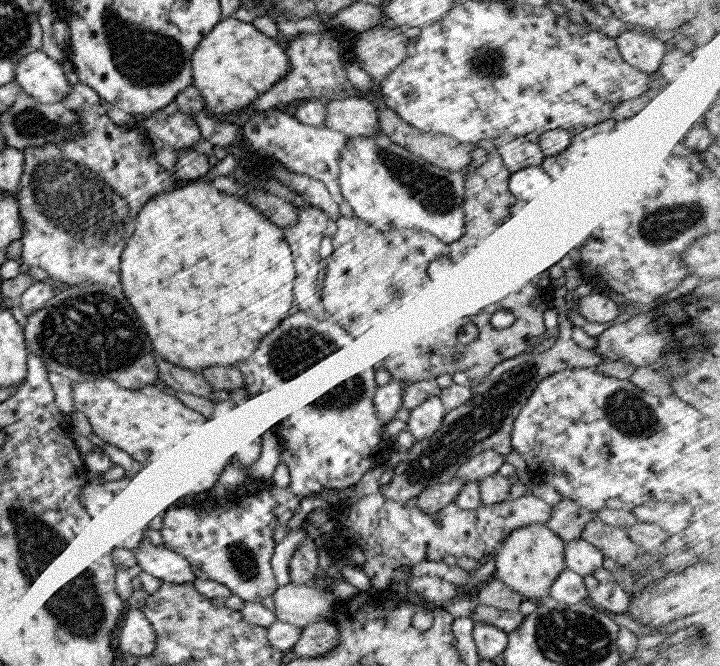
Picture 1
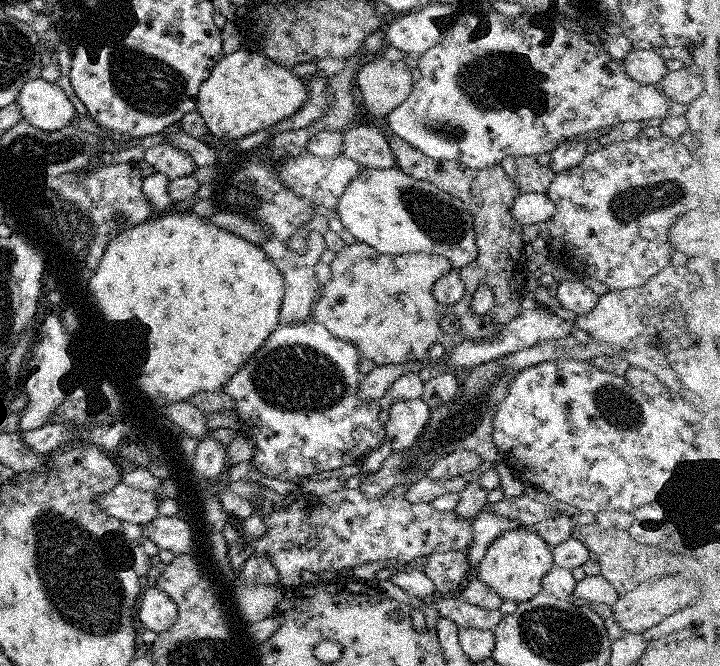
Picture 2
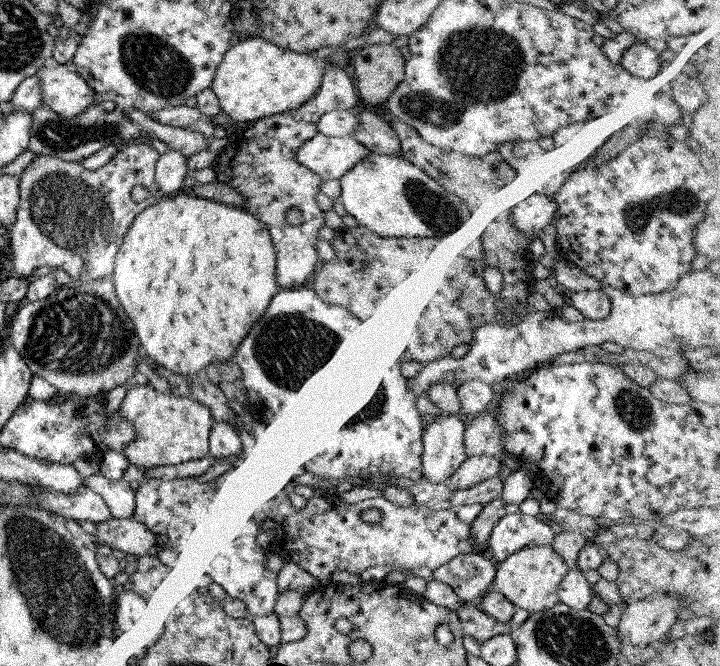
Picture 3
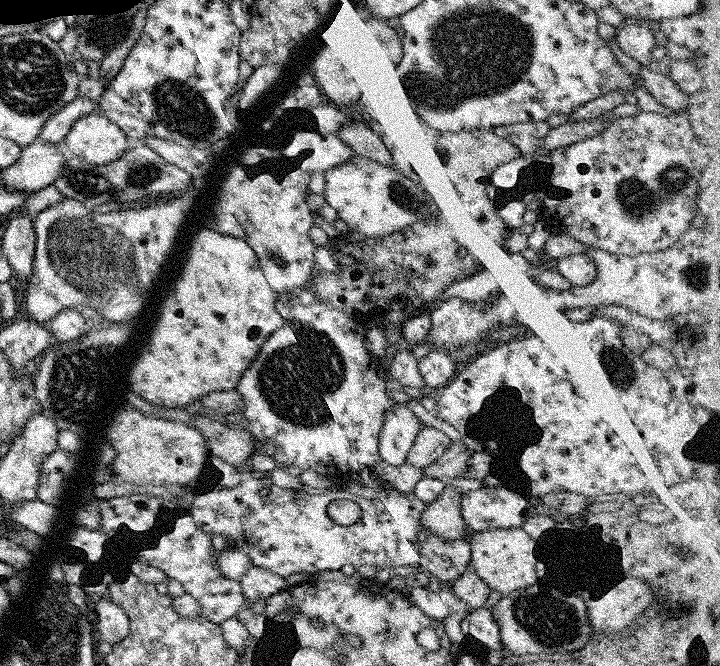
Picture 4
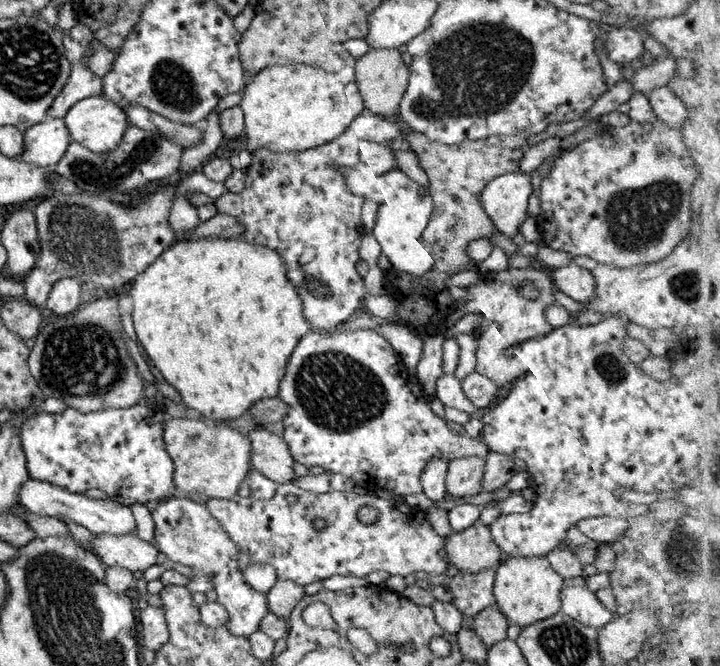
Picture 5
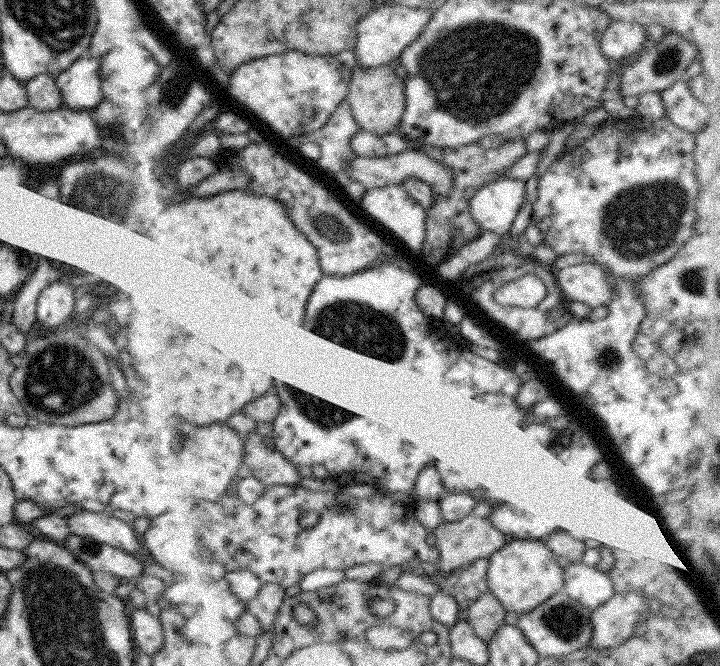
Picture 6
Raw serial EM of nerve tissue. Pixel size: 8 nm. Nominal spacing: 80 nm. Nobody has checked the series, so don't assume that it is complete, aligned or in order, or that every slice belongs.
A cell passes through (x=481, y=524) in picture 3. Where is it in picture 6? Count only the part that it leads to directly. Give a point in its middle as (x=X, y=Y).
(x=461, y=542)

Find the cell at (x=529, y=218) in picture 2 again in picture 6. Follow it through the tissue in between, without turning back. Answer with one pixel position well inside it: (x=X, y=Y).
(x=494, y=206)

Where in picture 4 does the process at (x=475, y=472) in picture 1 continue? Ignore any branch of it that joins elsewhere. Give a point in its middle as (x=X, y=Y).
(x=430, y=444)

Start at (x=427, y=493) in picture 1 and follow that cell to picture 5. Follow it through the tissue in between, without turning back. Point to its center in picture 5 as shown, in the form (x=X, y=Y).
(x=498, y=469)

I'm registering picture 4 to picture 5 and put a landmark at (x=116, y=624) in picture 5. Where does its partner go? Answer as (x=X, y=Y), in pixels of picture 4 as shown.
(x=72, y=614)

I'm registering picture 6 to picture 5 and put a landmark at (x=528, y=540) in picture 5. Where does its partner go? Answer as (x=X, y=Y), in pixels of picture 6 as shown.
(x=526, y=522)

